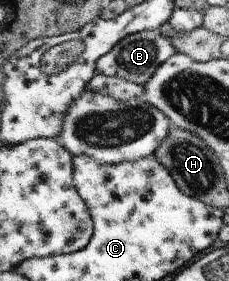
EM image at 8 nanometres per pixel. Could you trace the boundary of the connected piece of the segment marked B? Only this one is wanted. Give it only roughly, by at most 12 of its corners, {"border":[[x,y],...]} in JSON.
{"border":[[160,29],[122,39],[96,73],[143,86],[174,53]]}

